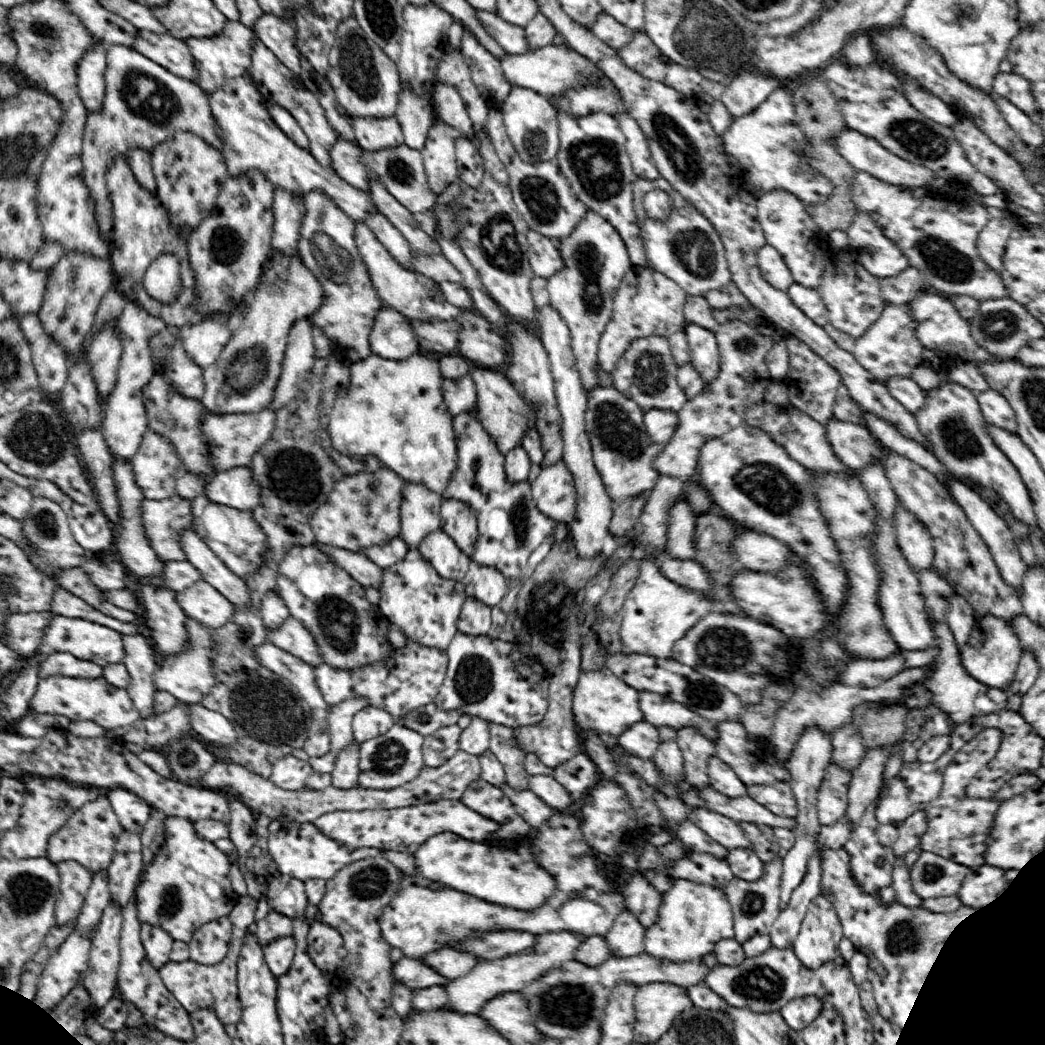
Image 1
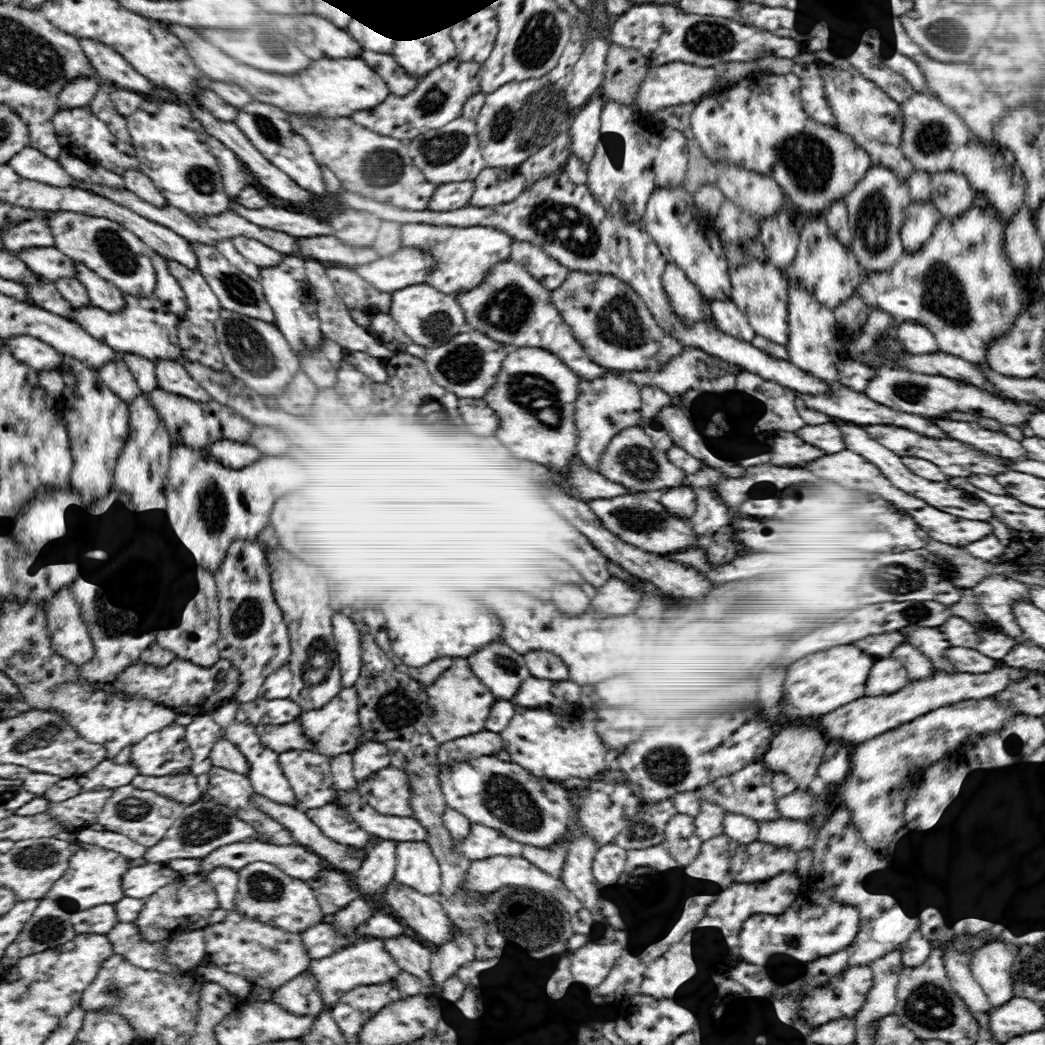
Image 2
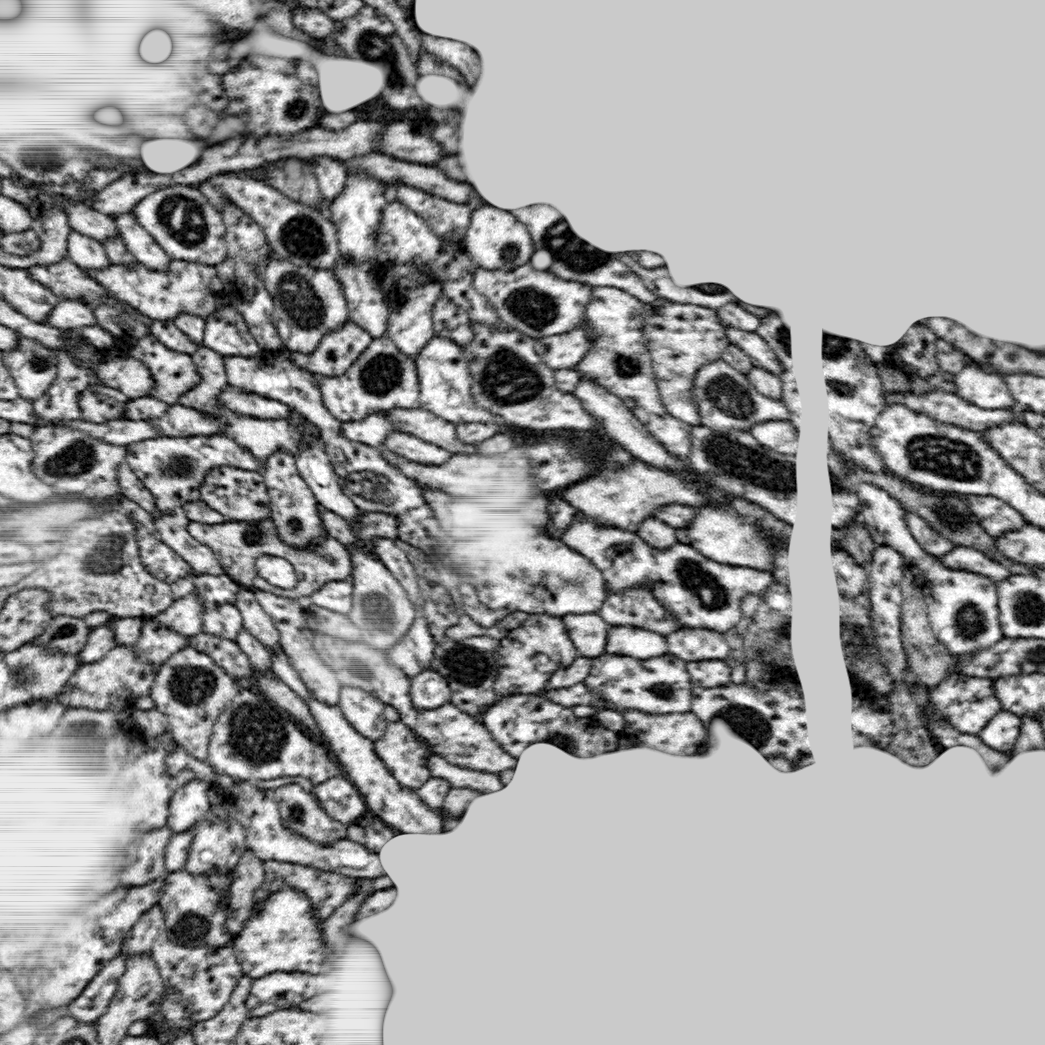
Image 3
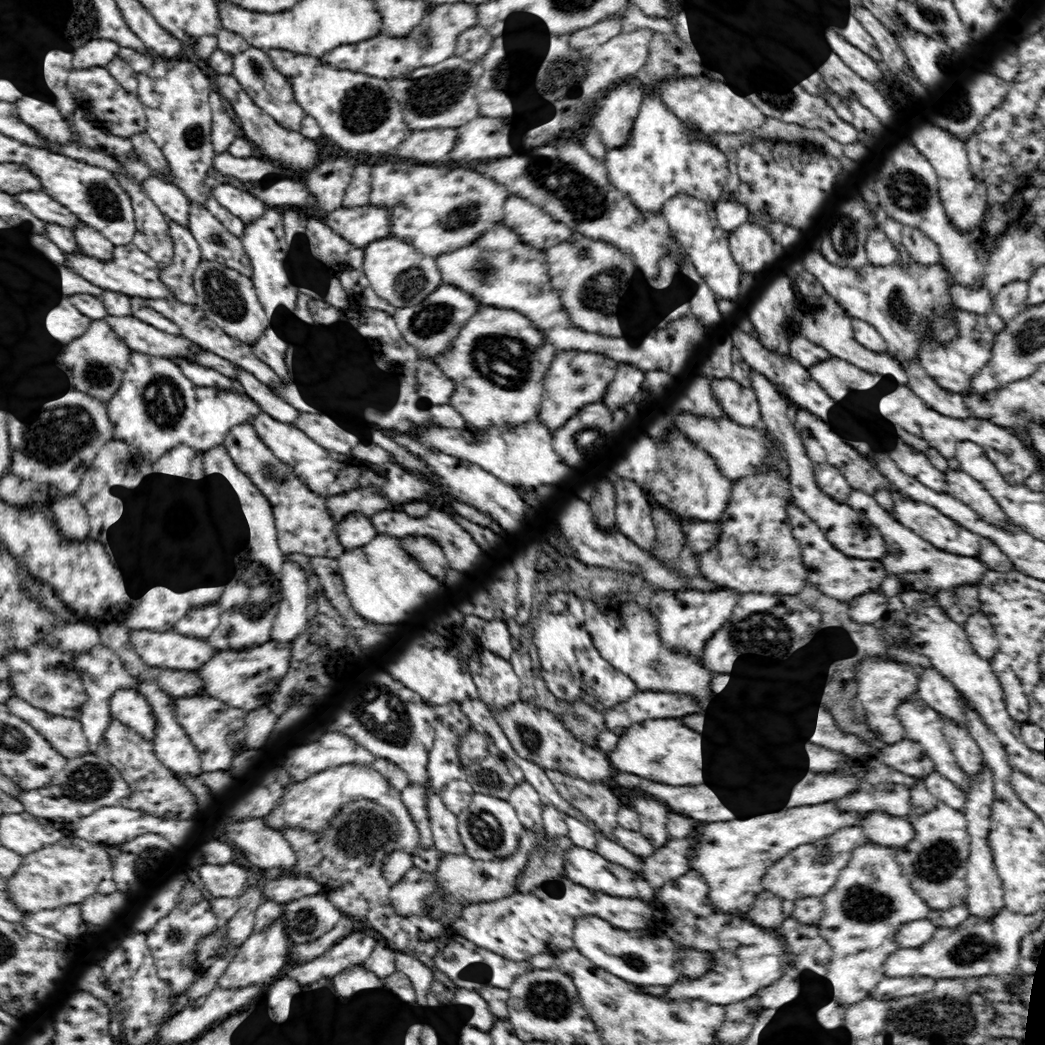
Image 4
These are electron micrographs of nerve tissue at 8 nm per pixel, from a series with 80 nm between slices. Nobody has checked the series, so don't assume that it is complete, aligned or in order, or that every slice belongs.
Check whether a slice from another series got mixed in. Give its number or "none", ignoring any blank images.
none

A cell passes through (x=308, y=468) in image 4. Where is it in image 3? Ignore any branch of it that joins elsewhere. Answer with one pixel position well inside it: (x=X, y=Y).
(x=468, y=476)

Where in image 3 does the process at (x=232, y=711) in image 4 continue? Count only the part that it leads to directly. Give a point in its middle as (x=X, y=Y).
(x=364, y=712)

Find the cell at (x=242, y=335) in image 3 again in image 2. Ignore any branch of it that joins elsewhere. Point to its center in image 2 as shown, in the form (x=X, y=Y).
(x=173, y=376)

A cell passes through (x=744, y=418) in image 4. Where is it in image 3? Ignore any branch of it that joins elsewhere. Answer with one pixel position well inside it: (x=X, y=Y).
(x=982, y=388)

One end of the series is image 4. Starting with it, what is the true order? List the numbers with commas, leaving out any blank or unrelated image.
4, 2, 1, 3

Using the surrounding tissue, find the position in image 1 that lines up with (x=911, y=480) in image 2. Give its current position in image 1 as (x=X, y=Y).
(x=886, y=550)

